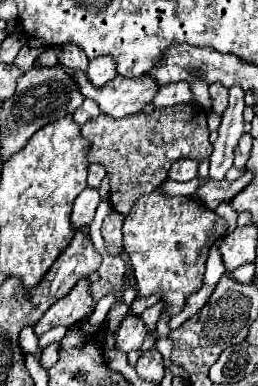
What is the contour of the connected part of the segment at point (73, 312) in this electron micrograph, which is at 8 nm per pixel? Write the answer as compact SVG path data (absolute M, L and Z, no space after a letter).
M81 278L67 296L63 296L61 300L57 300L47 312L45 316L39 320L39 324L35 324L35 332L37 336L45 334L47 330L51 330L53 326L73 326L79 324L81 320L89 318L93 312L93 296L91 296L91 282L89 278Z

